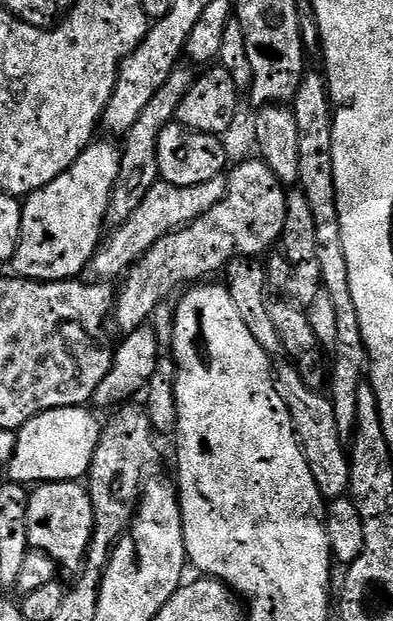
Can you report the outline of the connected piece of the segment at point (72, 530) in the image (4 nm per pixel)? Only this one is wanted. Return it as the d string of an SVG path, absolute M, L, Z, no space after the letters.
M78 481L39 484L30 493L26 530L31 549L47 553L58 564L59 570L81 570L94 534L94 508L89 488Z

